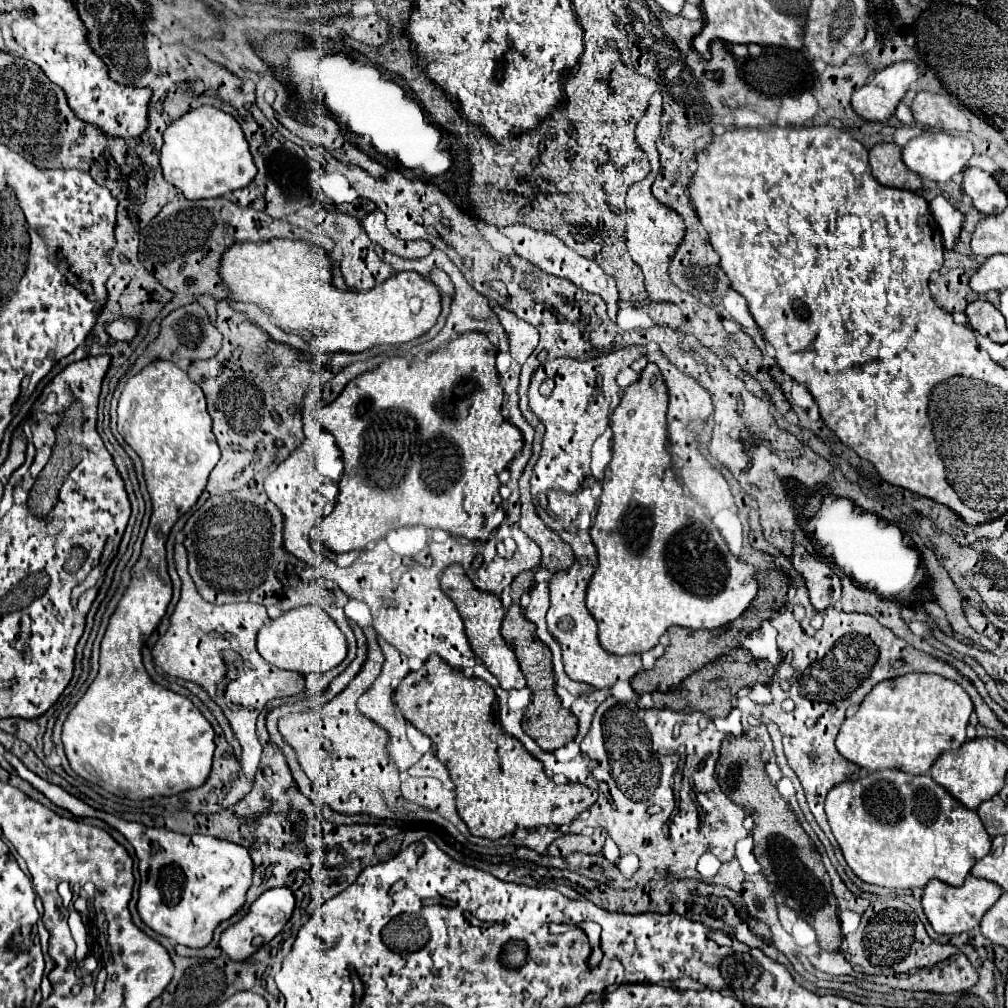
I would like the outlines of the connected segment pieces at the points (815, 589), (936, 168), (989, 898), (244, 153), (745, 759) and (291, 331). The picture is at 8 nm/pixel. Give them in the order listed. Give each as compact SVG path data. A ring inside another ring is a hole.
M794 546L792 566L804 578L810 602L816 610L826 610L840 600L840 578L824 562L816 560L804 546Z
M924 132L916 138L912 138L904 148L902 148L902 160L904 164L916 172L920 178L934 180L934 182L948 182L954 174L960 174L968 160L972 158L974 148L972 142L964 136L954 136L948 132Z
M972 874L966 876L966 882L958 888L952 888L950 884L944 884L940 880L930 880L922 894L922 908L924 908L928 922L932 924L932 928L938 934L962 934L980 924L982 916L1000 898L1000 894L1002 894L1000 886L996 886L988 880L974 878Z
M198 106L196 110L188 110L188 114L180 116L164 130L160 168L164 180L176 186L188 200L230 194L248 186L256 176L256 166L240 124L230 114L214 106Z
M726 736L716 762L718 784L734 804L750 810L750 816L754 818L754 856L766 880L774 884L776 892L786 900L786 904L814 928L820 948L834 952L840 948L842 932L838 922L838 904L832 894L822 856L812 846L810 836L798 824L792 808L784 802L778 788L766 776L760 752L762 748L758 740L748 736Z
M272 238L268 242L236 242L232 244L220 258L220 278L222 282L228 286L230 294L226 298L226 302L236 310L236 312L242 312L254 326L258 326L260 330L264 330L272 342L276 344L286 344L294 350L300 350L300 352L308 352L308 354L314 354L314 356L320 356L320 354L334 354L334 352L348 352L348 354L354 354L354 352L364 352L364 350L370 350L374 346L382 346L382 344L406 344L422 334L426 334L434 324L436 324L436 318L440 314L440 292L438 288L424 280L418 272L398 272L394 274L390 280L382 282L380 286L374 286L372 290L368 292L352 292L352 290L340 290L332 284L332 264L330 264L330 258L324 254L324 250L316 244L310 244L306 240L286 240L286 238ZM412 298L420 298L422 300L422 310L420 312L412 312L410 310L410 300Z

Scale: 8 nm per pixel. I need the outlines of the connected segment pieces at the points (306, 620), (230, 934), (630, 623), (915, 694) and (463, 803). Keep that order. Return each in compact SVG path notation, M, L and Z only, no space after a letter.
M300 606L270 620L258 632L258 652L280 670L292 670L302 676L324 674L346 658L346 638L334 620L318 606Z
M270 888L266 890L248 910L248 914L238 920L234 926L226 928L220 936L220 948L228 954L228 958L240 962L240 960L246 960L254 954L254 946L252 946L252 940L254 936L264 936L264 942L270 942L278 932L282 932L284 924L290 920L292 912L294 912L294 894L290 888Z
M648 364L642 370L640 380L624 390L624 394L620 398L620 404L616 406L616 410L610 416L612 460L606 466L606 472L604 472L600 506L598 506L598 514L596 514L594 526L590 528L590 538L592 538L592 542L594 542L596 550L598 550L598 570L596 570L596 574L592 576L592 580L588 584L586 606L588 606L590 614L594 616L594 620L598 622L598 642L600 642L600 646L604 646L604 650L610 650L612 654L620 654L620 656L624 656L624 654L642 654L642 652L654 648L658 644L658 638L670 626L686 626L686 628L694 628L694 630L720 628L720 626L736 620L748 608L748 604L754 600L754 596L758 592L758 584L756 584L756 578L754 578L752 564L746 564L746 562L730 556L730 550L728 550L724 538L720 536L716 526L710 522L710 518L704 514L704 508L700 508L700 504L696 504L696 500L692 496L684 494L684 486L676 478L676 474L672 470L672 464L670 464L670 454L666 450L666 442L668 442L666 410L668 410L668 388L664 384L664 378L662 378L660 370L654 364Z
M904 674L900 678L884 680L872 688L872 692L860 704L858 712L844 720L836 738L836 750L846 760L870 772L898 768L908 774L926 774L942 752L960 748L966 742L966 724L972 710L972 700L960 688L960 684L936 674Z
M432 654L418 672L410 672L394 692L394 704L402 710L404 718L416 726L422 734L426 734L434 744L436 758L448 768L450 780L456 790L456 810L460 818L466 822L468 830L474 836L498 840L506 834L512 834L518 828L534 830L538 826L568 826L580 812L590 808L598 792L588 788L586 784L564 784L556 786L542 768L542 762L532 758L528 750L520 744L520 740L504 734L498 722L496 710L496 694L488 682L480 678L466 678L462 670L448 666L438 654Z

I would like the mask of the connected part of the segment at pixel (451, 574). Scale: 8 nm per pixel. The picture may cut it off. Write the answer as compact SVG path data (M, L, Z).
M452 564L452 566L448 566L444 570L444 574L440 578L440 588L456 604L456 610L462 616L464 630L466 630L466 636L468 636L472 652L484 662L484 666L490 670L490 674L494 674L498 678L500 688L504 688L504 690L524 688L526 680L524 680L524 674L522 674L522 670L518 666L518 660L516 660L512 648L504 642L504 638L500 634L500 624L502 624L502 618L504 618L504 612L506 612L502 602L500 602L500 598L496 594L478 590L468 580L468 576L464 574L464 570L458 564Z

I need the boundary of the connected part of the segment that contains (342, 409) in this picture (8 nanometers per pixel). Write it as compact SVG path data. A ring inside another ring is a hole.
M468 332L462 334L458 338L454 338L446 350L436 350L432 352L424 362L420 360L406 360L406 358L390 358L384 364L380 364L376 370L362 374L360 378L354 378L352 382L348 382L348 386L344 388L344 392L328 406L322 406L320 410L316 410L314 418L334 436L340 454L342 454L342 462L344 462L344 474L338 482L340 494L334 506L334 512L328 514L322 522L320 522L320 542L332 550L334 554L342 554L342 552L350 552L350 550L364 550L370 542L382 540L386 538L386 534L390 530L396 530L400 526L426 526L426 528L440 528L446 530L452 536L462 536L468 540L488 540L488 536L492 534L492 530L496 530L500 526L500 522L504 520L506 512L502 508L502 498L498 494L498 474L508 466L508 462L514 458L514 454L522 448L522 434L520 430L516 430L516 426L512 426L510 422L504 420L504 416L500 414L502 408L502 398L504 398L504 390L498 382L498 370L494 366L496 360L496 352L498 348L488 340L486 334L476 334L476 332Z

